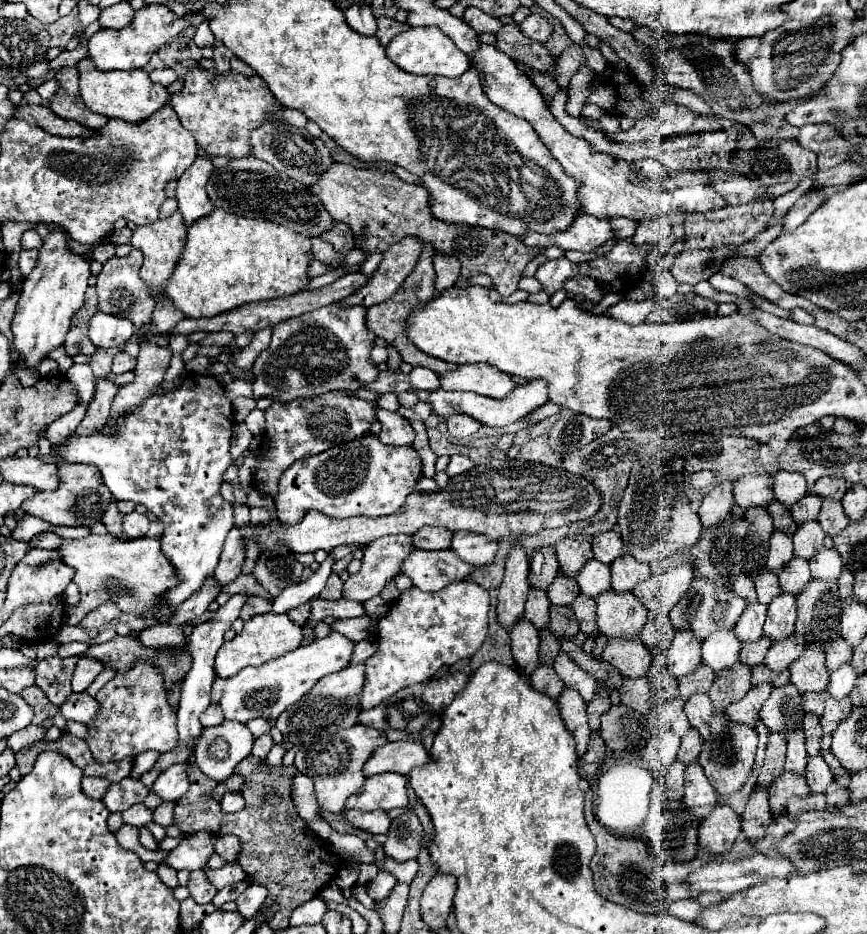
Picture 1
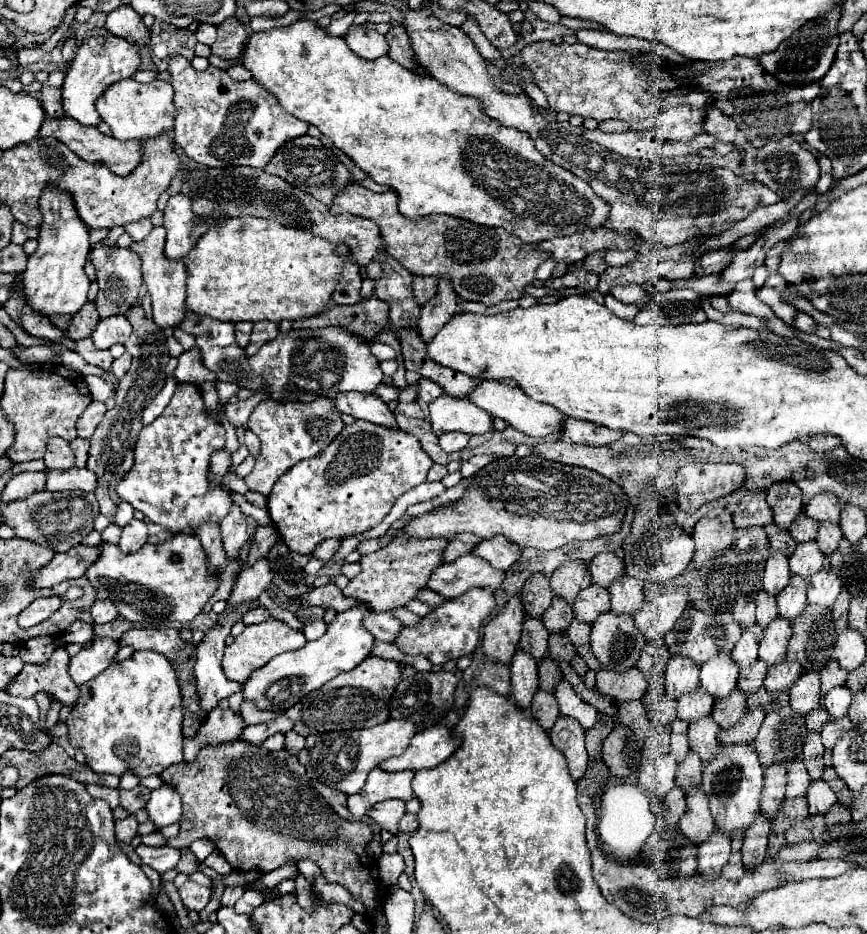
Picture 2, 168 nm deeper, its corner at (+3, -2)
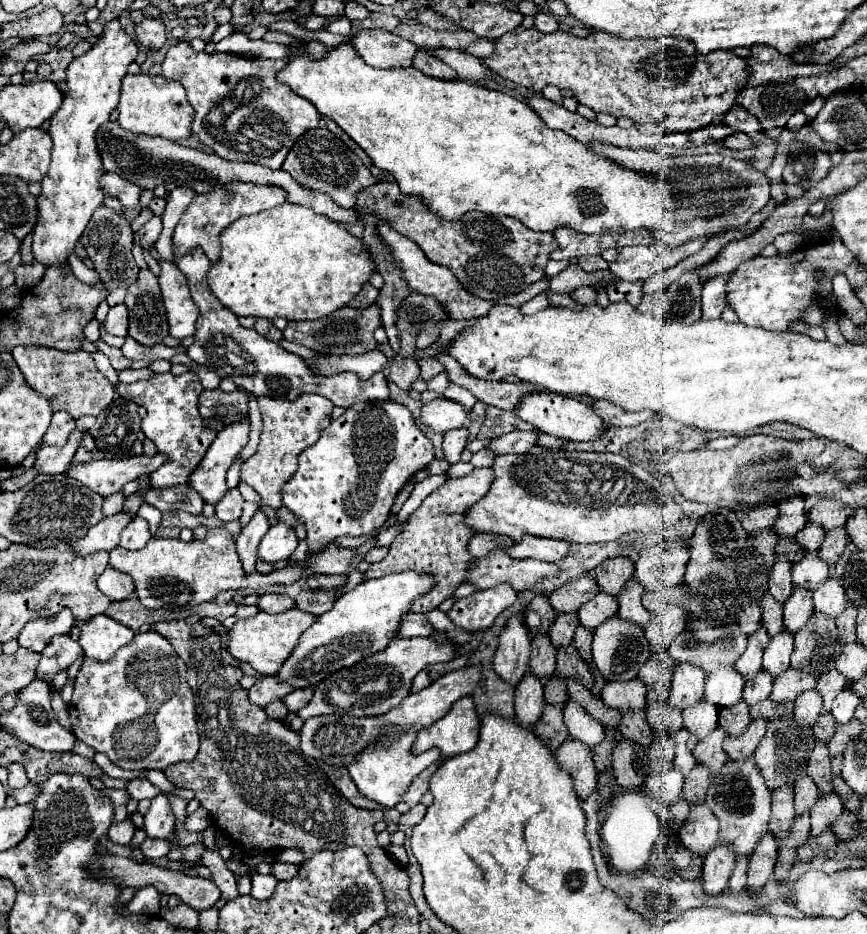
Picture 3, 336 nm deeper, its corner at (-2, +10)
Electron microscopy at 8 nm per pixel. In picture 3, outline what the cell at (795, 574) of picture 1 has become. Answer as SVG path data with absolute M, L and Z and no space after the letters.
M793 589L789 601L785 603L785 615L783 615L783 627L795 635L813 615L813 599L811 593L805 593L805 589Z

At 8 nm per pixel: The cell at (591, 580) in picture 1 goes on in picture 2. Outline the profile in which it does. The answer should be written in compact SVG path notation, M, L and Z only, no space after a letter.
M592 583L578 593L578 597L574 601L576 619L592 623L604 611L610 611L610 593L608 593L608 589Z

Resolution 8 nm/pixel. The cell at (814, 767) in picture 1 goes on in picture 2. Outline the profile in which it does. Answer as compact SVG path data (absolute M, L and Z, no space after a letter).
M818 779L818 781L810 783L806 799L808 799L808 805L810 805L810 813L814 813L814 815L816 813L826 813L836 803L836 795L824 779Z

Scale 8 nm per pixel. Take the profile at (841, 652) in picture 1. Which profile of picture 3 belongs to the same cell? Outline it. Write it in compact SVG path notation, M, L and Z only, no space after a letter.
M833 671L833 673L827 673L825 677L821 677L819 681L817 681L817 691L821 693L821 697L823 697L823 711L825 713L831 713L831 703L833 703L833 699L837 697L837 693L841 691L841 689L845 689L845 685L847 685L847 681L841 677L841 673L837 673L837 671Z

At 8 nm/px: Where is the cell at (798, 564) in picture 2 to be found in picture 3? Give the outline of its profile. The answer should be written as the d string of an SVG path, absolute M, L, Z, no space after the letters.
M805 553L805 557L793 565L793 585L807 591L817 589L829 577L829 565L819 559L817 553Z

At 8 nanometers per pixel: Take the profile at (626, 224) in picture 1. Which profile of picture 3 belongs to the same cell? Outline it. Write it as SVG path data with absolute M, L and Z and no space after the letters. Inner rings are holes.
M693 239L677 249L667 249L663 243L651 247L621 247L617 249L617 259L609 265L609 271L623 281L643 281L665 269L677 265L689 255L697 253L703 247L705 239ZM670 253L670 255L669 255ZM667 255L668 258L665 258Z

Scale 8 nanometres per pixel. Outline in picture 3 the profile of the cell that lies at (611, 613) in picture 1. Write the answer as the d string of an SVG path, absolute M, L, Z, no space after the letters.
M613 617L613 621L605 621L593 633L593 663L605 681L631 681L637 677L641 665L649 657L649 643L643 635L643 629L637 625L629 625L629 621L621 621L621 617Z

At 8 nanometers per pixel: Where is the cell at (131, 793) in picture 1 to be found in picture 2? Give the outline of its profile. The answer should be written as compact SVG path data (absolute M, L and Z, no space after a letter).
M136 787L132 791L120 791L120 807L124 807L128 813L136 813L138 809L146 807L146 801L150 797L150 789L148 787Z

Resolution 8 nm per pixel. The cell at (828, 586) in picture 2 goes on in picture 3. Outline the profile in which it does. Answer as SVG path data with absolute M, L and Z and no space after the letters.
M827 579L825 585L819 585L813 591L813 603L815 603L815 611L825 613L829 617L837 617L843 613L847 605L845 589L837 579Z

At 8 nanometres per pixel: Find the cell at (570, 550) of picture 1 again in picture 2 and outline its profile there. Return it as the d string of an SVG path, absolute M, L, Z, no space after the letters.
M564 561L554 573L552 573L552 591L560 597L564 597L568 603L576 599L576 593L580 589L588 587L590 571L586 561Z

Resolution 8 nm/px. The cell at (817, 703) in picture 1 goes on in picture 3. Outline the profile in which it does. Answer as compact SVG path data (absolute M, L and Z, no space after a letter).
M823 713L823 715L817 719L817 725L813 727L813 733L815 733L815 739L817 739L817 741L821 741L821 743L827 745L827 743L831 741L833 733L835 733L835 721L833 721L833 717L827 715L827 713Z

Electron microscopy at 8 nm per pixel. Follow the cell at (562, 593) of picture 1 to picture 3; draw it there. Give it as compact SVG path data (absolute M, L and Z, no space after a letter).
M557 615L555 623L553 623L551 631L549 631L551 643L553 643L557 649L571 645L577 625L579 625L577 615Z

